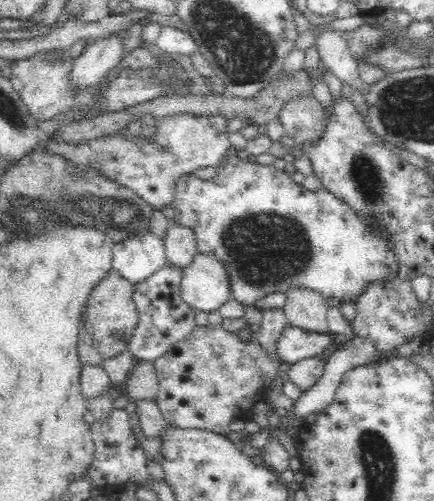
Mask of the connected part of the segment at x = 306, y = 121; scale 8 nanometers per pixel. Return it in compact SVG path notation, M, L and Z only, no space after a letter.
M313 97L288 104L282 110L279 120L285 135L292 137L298 144L308 144L310 147L311 144L318 144L322 136L326 136L330 117Z

